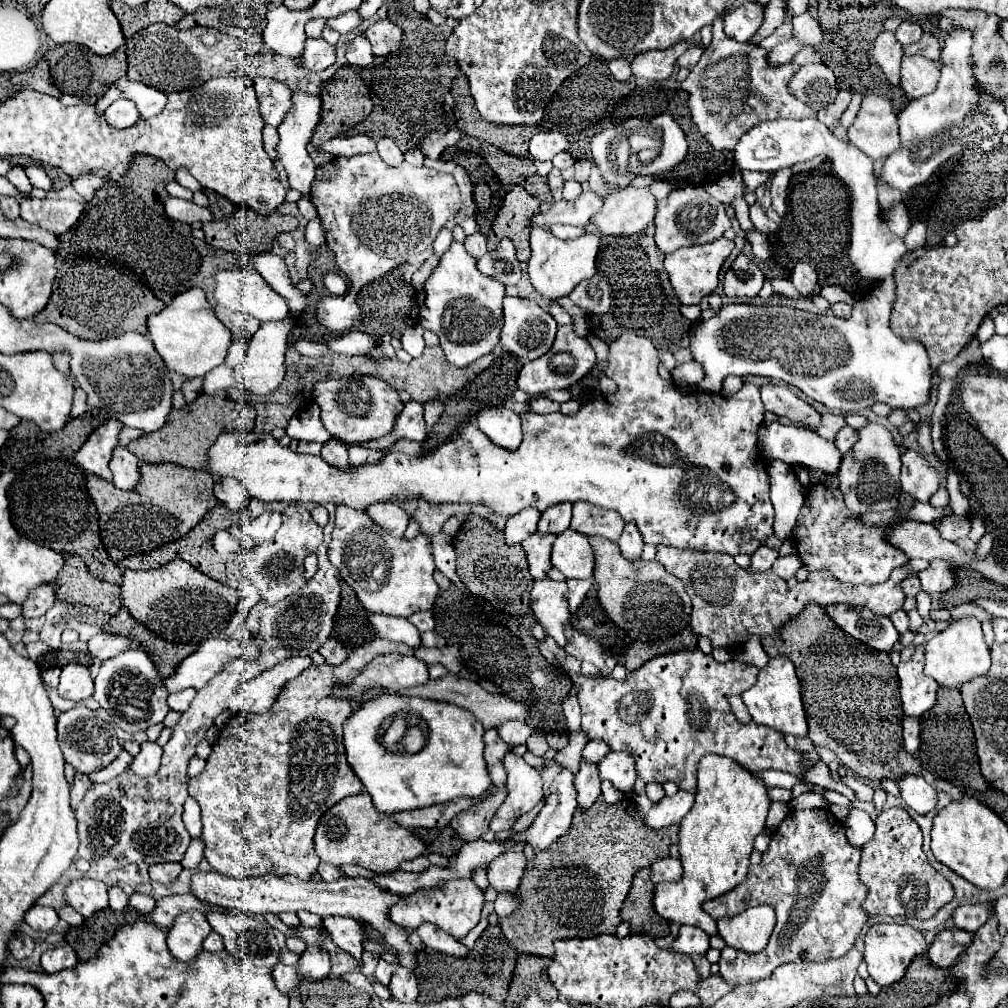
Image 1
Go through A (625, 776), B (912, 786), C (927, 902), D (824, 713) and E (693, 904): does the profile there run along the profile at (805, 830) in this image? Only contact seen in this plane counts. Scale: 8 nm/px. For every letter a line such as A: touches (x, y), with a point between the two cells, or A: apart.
A: apart
B: apart
C: touches (862, 882)
D: apart
E: touches (723, 894)

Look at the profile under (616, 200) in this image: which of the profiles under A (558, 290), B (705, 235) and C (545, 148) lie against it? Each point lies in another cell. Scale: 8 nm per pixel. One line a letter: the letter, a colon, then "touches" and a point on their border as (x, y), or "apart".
A: touches (596, 232)
B: touches (655, 210)
C: apart

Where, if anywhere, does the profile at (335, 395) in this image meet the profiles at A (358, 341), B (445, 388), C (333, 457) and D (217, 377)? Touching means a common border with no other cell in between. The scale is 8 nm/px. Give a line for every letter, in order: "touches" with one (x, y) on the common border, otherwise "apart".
A: apart
B: touches (375, 377)
C: touches (338, 438)
D: apart

